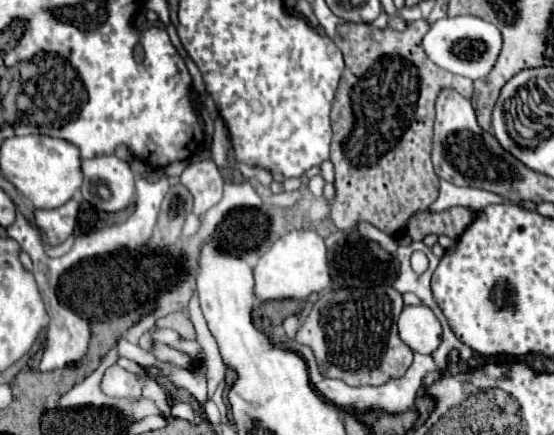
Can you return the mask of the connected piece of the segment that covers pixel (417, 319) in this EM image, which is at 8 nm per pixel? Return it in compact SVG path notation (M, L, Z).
M406 306L398 318L400 338L420 354L432 354L442 338L442 326L428 306Z

